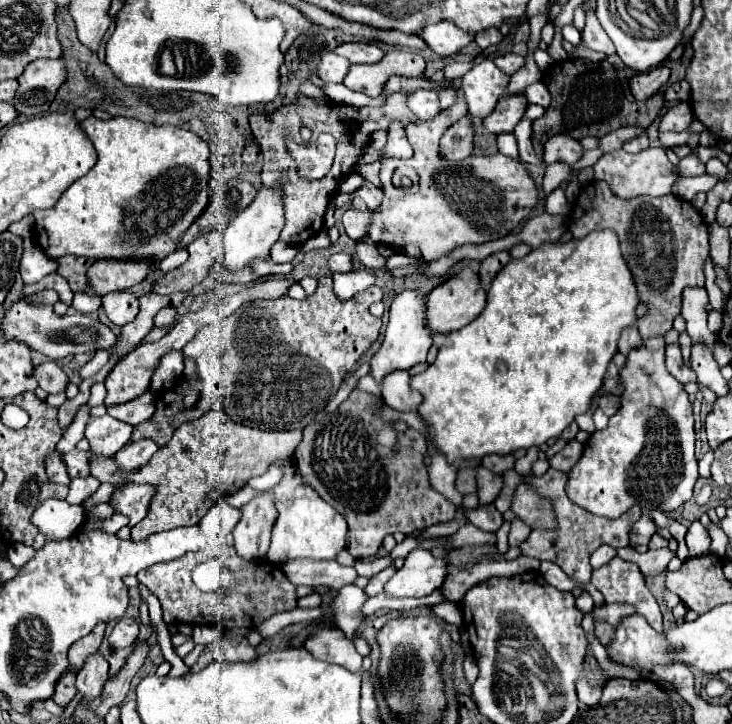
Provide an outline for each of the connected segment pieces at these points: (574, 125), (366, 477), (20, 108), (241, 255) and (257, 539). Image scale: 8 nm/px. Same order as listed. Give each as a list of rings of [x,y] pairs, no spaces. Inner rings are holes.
[[[617,54],[601,60],[599,64],[593,64],[583,58],[569,58],[553,64],[543,74],[543,80],[547,80],[547,88],[551,92],[551,104],[545,110],[543,118],[533,122],[535,152],[541,156],[545,138],[551,138],[559,132],[569,132],[569,136],[581,140],[585,136],[599,138],[621,126],[649,128],[663,108],[663,90],[647,102],[637,102],[629,90],[631,76],[635,76],[635,72],[627,68]]]
[[[353,390],[349,398],[337,408],[337,412],[325,416],[319,424],[307,426],[303,430],[303,440],[295,450],[295,462],[297,468],[301,470],[301,476],[305,478],[305,484],[313,486],[313,490],[317,490],[317,494],[325,498],[325,502],[329,502],[347,520],[349,524],[347,552],[357,560],[375,556],[387,534],[403,532],[411,536],[417,530],[425,530],[431,524],[445,522],[455,516],[455,504],[445,500],[429,486],[427,470],[423,464],[425,438],[413,428],[407,428],[407,432],[397,434],[393,426],[383,424],[371,410],[371,406],[379,400],[381,400],[379,396],[373,396],[369,392]]]
[[[63,56],[55,60],[41,58],[37,62],[31,62],[19,78],[13,106],[19,114],[25,116],[37,116],[47,112],[57,90],[65,84],[65,78],[67,66]]]
[[[261,188],[257,198],[249,204],[249,208],[245,208],[225,230],[223,266],[229,272],[237,272],[237,270],[243,270],[245,266],[249,266],[249,262],[253,262],[255,258],[269,258],[269,250],[277,242],[283,222],[285,222],[285,218],[283,218],[281,194],[277,194],[275,190],[269,190],[269,188]]]
[[[263,490],[239,510],[241,520],[233,530],[235,550],[245,560],[263,560],[271,542],[271,528],[277,520],[273,494]]]

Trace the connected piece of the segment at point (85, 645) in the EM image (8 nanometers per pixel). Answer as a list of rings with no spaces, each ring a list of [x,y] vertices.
[[[97,624],[97,628],[89,634],[89,636],[85,636],[85,638],[81,638],[81,640],[77,640],[73,646],[71,646],[71,650],[69,650],[69,668],[75,672],[77,670],[77,666],[81,664],[81,662],[85,662],[83,658],[87,656],[89,658],[89,654],[95,654],[97,650],[99,650],[99,646],[101,646],[101,640],[103,640],[103,634],[105,634],[105,624]]]

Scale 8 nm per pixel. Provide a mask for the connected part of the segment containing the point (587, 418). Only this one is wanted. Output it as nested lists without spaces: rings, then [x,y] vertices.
[[[593,399],[589,411],[585,414],[576,416],[574,420],[576,424],[579,426],[580,430],[584,430],[589,434],[595,432],[595,426],[592,420],[592,415],[593,412],[595,411],[595,408],[597,408],[597,402],[596,400]]]

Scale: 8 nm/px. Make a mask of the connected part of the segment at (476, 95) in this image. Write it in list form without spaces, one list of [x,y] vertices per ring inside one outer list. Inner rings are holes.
[[[483,60],[463,76],[459,88],[439,90],[441,108],[449,108],[453,102],[457,102],[459,96],[463,96],[467,100],[469,114],[485,118],[489,112],[493,112],[495,104],[505,94],[507,82],[509,76],[505,72],[501,72],[491,60]]]

